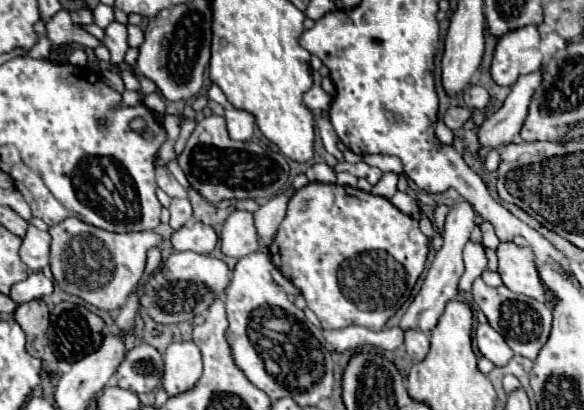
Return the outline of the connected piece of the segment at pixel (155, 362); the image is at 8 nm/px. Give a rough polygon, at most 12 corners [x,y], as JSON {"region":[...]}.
{"region":[[141,341],[115,377],[121,389],[151,393],[163,379],[163,357]]}

